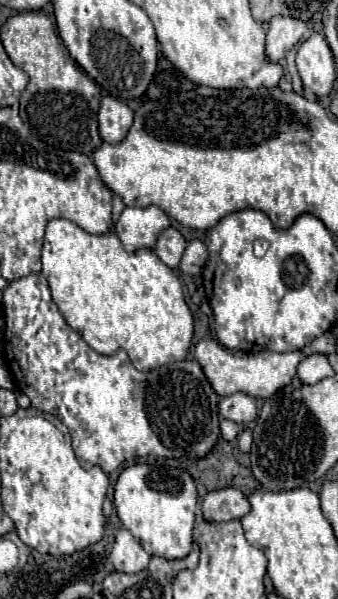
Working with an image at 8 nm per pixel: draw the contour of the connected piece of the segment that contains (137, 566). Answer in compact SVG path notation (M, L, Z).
M122 529L116 535L116 543L112 547L110 559L112 559L112 565L114 565L116 571L138 573L138 571L148 567L150 555L140 547L140 543L132 537L130 531Z

